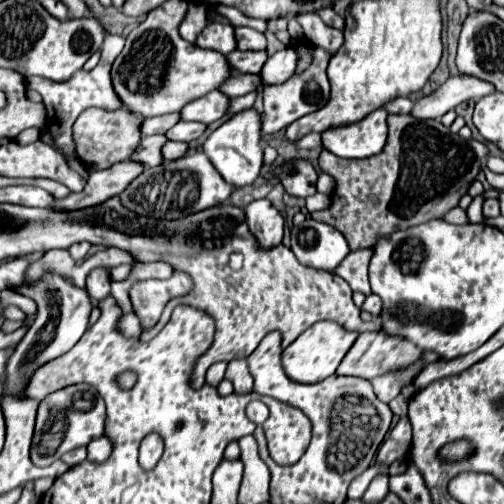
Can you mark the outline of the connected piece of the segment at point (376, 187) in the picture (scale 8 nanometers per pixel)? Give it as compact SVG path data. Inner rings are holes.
M389 116L389 140L385 144L385 152L381 156L369 156L369 160L341 160L331 152L323 150L319 156L319 168L331 174L337 180L337 188L331 194L331 206L323 212L313 212L311 216L317 222L325 222L337 228L351 250L371 248L377 238L389 236L397 230L405 230L433 218L443 216L453 206L457 206L459 198L467 194L467 188L477 178L481 164L487 156L487 146L477 140L465 140L459 134L453 134L439 120L419 120L413 116Z

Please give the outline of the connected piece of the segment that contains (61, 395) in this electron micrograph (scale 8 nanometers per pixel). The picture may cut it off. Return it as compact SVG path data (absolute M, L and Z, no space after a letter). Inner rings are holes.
M75 384L49 394L39 404L35 436L31 446L31 460L35 466L49 466L65 452L79 446L87 446L93 438L103 436L105 426L105 402L99 392L89 384Z

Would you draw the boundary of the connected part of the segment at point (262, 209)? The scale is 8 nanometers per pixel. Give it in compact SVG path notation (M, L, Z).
M255 200L245 208L249 228L263 248L281 244L283 238L283 216L269 200Z

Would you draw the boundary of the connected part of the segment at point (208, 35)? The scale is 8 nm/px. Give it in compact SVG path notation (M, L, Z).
M209 22L203 28L203 32L197 36L195 44L199 48L217 50L217 52L221 52L225 56L237 48L233 26L229 26L229 24L213 24L213 22Z

